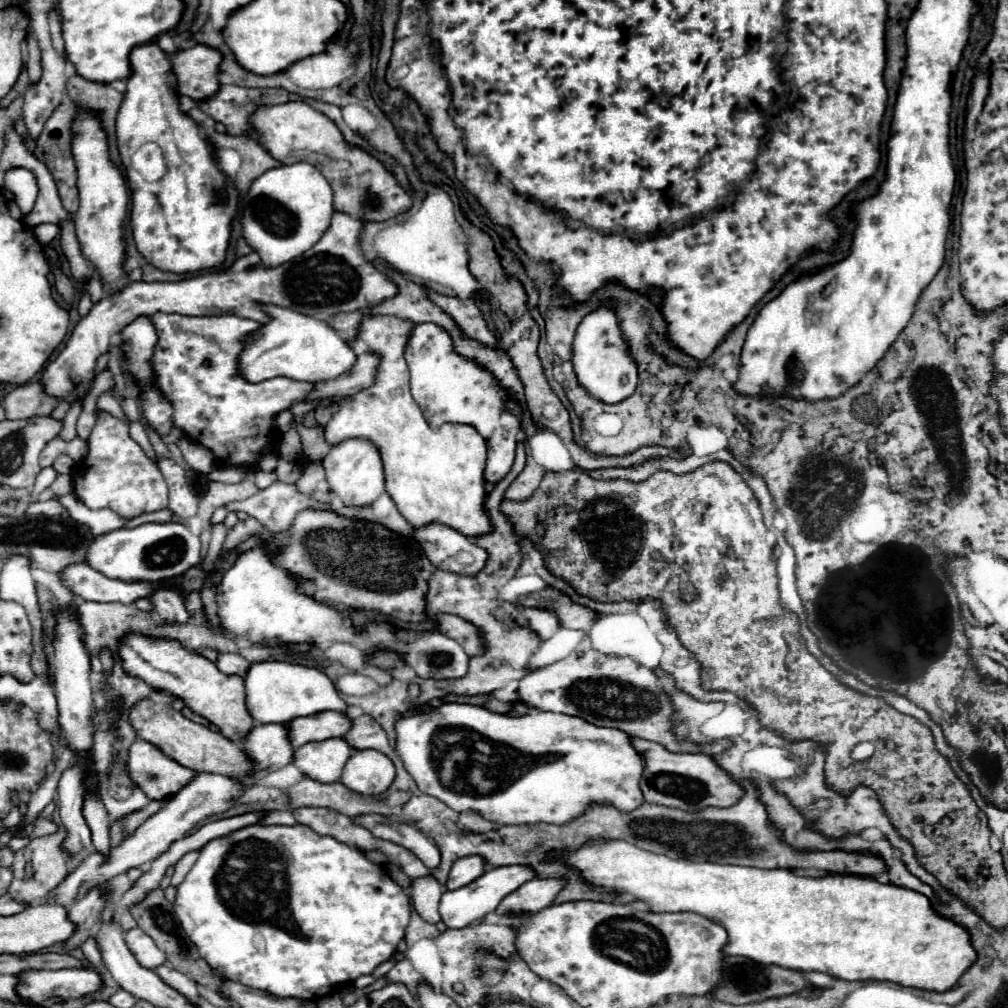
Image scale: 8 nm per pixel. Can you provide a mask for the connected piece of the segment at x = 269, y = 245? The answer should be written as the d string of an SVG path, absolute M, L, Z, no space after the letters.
M306 162L278 166L256 178L246 192L240 218L242 236L246 244L260 254L264 266L276 268L310 250L330 226L332 214L332 188L316 166Z

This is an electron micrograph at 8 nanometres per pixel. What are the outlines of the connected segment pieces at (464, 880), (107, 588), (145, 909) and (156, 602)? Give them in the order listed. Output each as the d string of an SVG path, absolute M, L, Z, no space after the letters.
M466 856L454 862L448 880L446 880L446 890L456 890L462 888L466 884L470 884L472 880L476 880L482 872L484 872L484 860L480 856Z
M76 562L76 566L66 566L58 572L60 582L74 596L92 602L122 602L132 604L138 598L148 598L156 586L146 582L122 582L112 580L98 570L92 570L84 562Z
M156 888L152 892L148 892L144 896L144 900L140 900L136 906L130 906L130 914L134 916L134 920L138 922L138 928L142 928L154 942L160 950L166 952L168 956L168 964L176 970L180 970L182 974L188 974L188 978L192 978L194 982L202 984L202 986L208 986L210 990L218 990L220 988L220 978L210 970L208 962L204 962L196 950L196 946L186 938L176 914L174 914L174 908L172 904L166 900L164 896L164 890L162 888Z
M160 588L152 598L148 598L150 604L154 606L154 612L164 620L164 622L180 622L186 624L190 620L190 614L186 612L182 594L176 590L166 590Z

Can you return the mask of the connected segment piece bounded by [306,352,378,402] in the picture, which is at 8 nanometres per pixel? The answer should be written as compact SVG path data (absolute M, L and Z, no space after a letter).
M364 352L358 356L356 364L348 374L342 374L340 378L332 378L328 382L316 382L314 390L308 394L308 402L322 402L330 398L340 398L340 396L352 396L360 392L362 388L368 388L374 384L376 378L376 366L378 366L378 356Z

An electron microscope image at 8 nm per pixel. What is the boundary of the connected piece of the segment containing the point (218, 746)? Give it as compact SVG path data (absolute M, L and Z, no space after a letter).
M144 698L130 708L128 720L136 730L138 738L152 742L152 746L164 750L164 754L168 754L172 760L194 772L212 772L232 778L246 778L252 770L252 762L238 744L224 738L220 732L214 732L198 722L188 720L186 716L182 716L182 712L174 710L172 704L160 704L152 698Z

